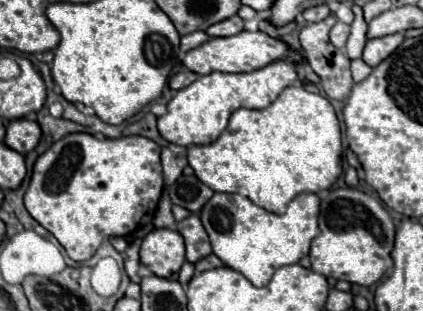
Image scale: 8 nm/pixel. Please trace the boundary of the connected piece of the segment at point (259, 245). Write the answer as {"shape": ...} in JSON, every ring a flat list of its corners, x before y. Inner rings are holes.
{"shape":[[214,193,208,205,200,211,200,221,210,237,214,255,226,267,242,273,254,287,264,287,278,267,298,263,308,255,310,241,320,233,318,211,320,199,314,193,300,193,294,197,282,215,254,205,244,195]]}

